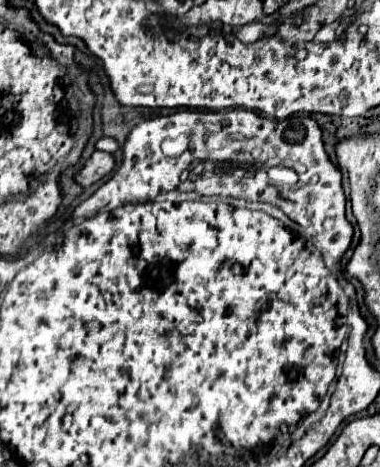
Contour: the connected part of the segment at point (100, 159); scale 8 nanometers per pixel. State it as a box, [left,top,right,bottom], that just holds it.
[75,152,115,186]

